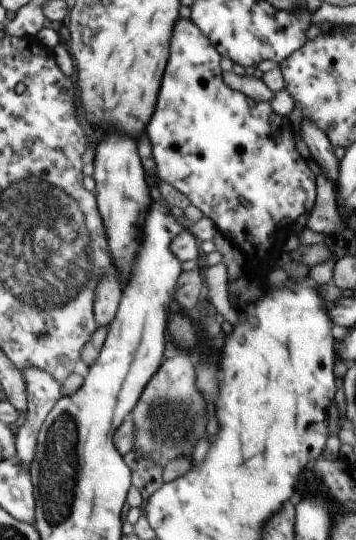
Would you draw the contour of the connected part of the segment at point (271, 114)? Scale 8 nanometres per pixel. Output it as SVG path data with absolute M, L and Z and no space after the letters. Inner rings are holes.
M190 18L177 21L155 113L147 125L146 135L157 167L156 176L183 193L243 254L261 255L261 249L273 249L273 241L278 249L290 239L297 219L312 209L316 202L317 175L297 151L295 132L288 117L277 115L270 103L253 101L227 87L219 65L221 58Z

